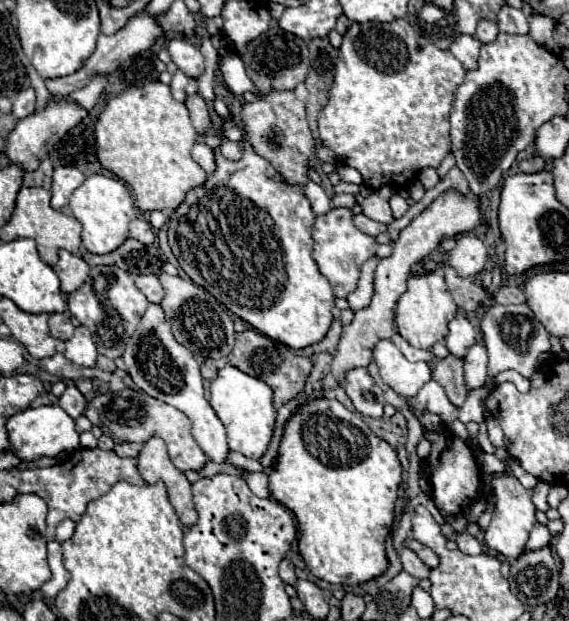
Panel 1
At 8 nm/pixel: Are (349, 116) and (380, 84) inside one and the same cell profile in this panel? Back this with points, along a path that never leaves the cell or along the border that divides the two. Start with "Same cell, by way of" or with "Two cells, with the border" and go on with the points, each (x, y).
Same cell, by way of (355, 116)

